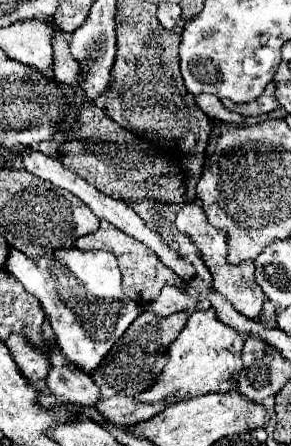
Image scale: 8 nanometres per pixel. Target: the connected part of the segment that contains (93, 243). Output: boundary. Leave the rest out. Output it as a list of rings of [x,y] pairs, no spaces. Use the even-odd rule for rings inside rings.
[[[101,221],[101,227],[95,231],[95,233],[89,233],[89,235],[83,235],[75,241],[75,245],[79,249],[107,249],[111,251],[115,257],[117,257],[117,263],[119,263],[119,269],[123,273],[123,291],[135,299],[135,303],[139,303],[141,307],[144,307],[159,295],[161,287],[167,285],[167,283],[175,283],[179,287],[179,277],[173,275],[171,269],[167,269],[157,257],[155,253],[145,247],[143,243],[139,243],[137,239],[131,239],[129,235],[125,235],[123,231],[119,231],[117,227],[113,227],[111,223],[107,221]]]

